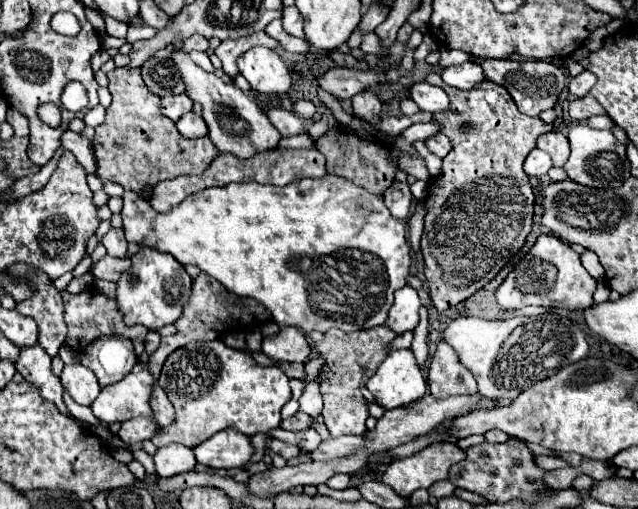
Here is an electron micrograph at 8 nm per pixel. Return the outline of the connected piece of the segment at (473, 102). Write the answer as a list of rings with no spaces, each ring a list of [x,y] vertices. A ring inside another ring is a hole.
[[[429,73],[427,83],[437,85],[445,89],[445,93],[451,99],[451,111],[433,115],[443,123],[443,131],[451,141],[453,149],[443,159],[443,173],[433,179],[427,187],[427,215],[425,215],[425,231],[421,237],[421,253],[425,259],[425,281],[429,285],[429,295],[437,311],[447,311],[449,307],[465,301],[475,291],[479,291],[483,285],[487,285],[505,265],[503,263],[503,243],[505,251],[515,255],[523,243],[525,237],[531,231],[531,217],[533,217],[533,191],[529,185],[529,177],[523,171],[523,161],[529,155],[529,151],[537,145],[537,139],[543,133],[553,131],[551,123],[543,123],[539,117],[529,117],[519,113],[519,109],[513,105],[513,99],[509,97],[507,89],[483,81],[481,85],[461,91],[449,87],[439,73]]]

